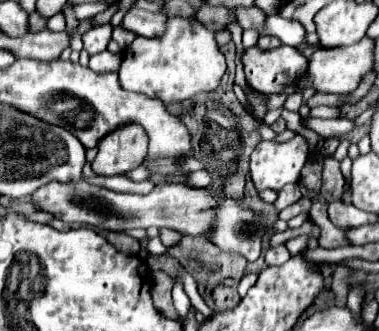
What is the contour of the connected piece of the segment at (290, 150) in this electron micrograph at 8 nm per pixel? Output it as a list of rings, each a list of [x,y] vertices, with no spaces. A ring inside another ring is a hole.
[[[295,134],[291,140],[287,142],[271,142],[271,140],[261,140],[257,144],[257,148],[251,154],[251,180],[255,184],[255,188],[261,190],[281,190],[285,184],[297,184],[301,180],[301,170],[305,168],[309,160],[309,144],[305,140],[305,136]]]

